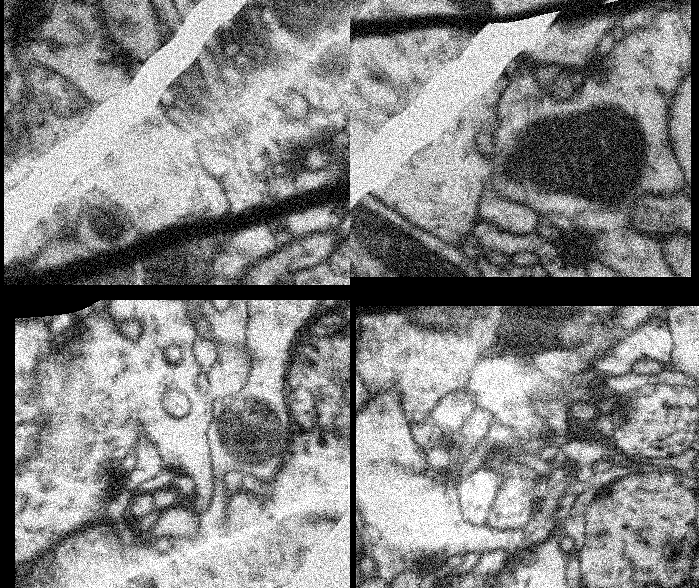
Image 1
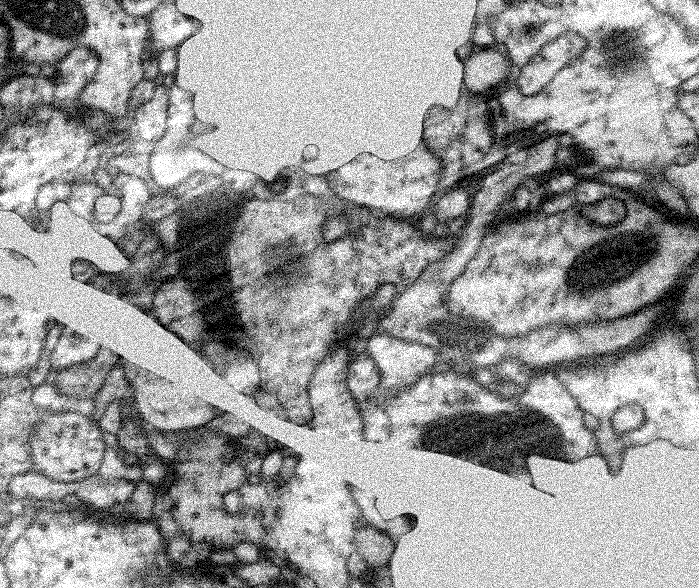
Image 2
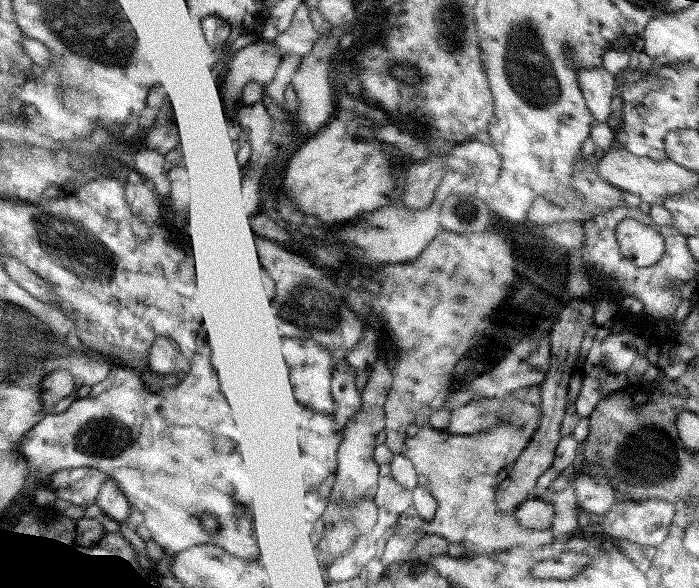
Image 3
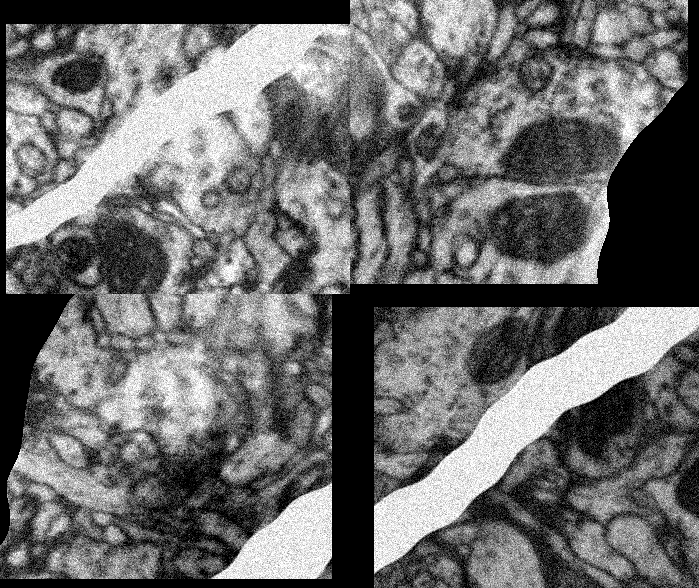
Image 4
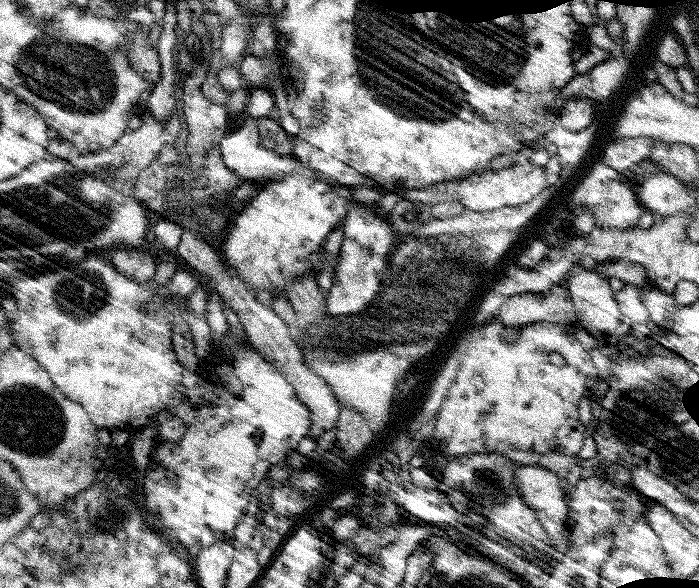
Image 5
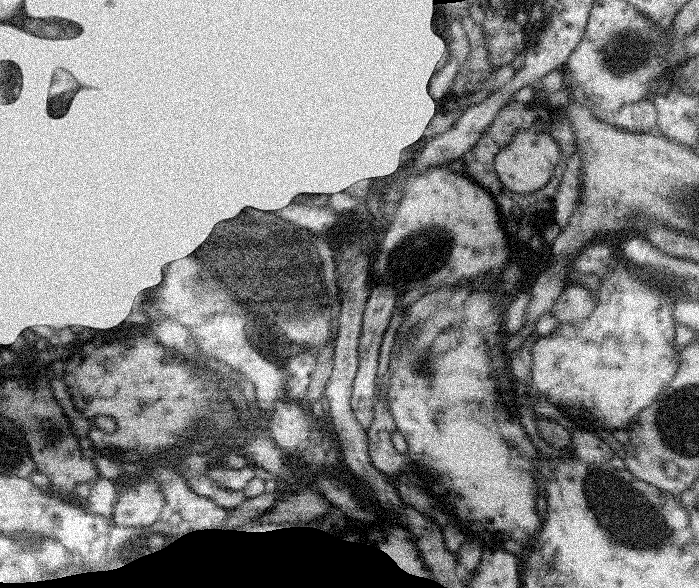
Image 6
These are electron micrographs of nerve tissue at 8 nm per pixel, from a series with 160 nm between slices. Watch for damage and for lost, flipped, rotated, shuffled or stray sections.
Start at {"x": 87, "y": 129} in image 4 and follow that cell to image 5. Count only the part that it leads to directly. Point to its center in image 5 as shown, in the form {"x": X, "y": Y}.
{"x": 541, "y": 492}

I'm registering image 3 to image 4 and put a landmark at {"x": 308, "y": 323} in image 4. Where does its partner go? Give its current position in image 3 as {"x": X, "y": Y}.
{"x": 116, "y": 383}

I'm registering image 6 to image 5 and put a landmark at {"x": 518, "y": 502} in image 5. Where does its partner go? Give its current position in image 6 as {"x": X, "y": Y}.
{"x": 163, "y": 506}

